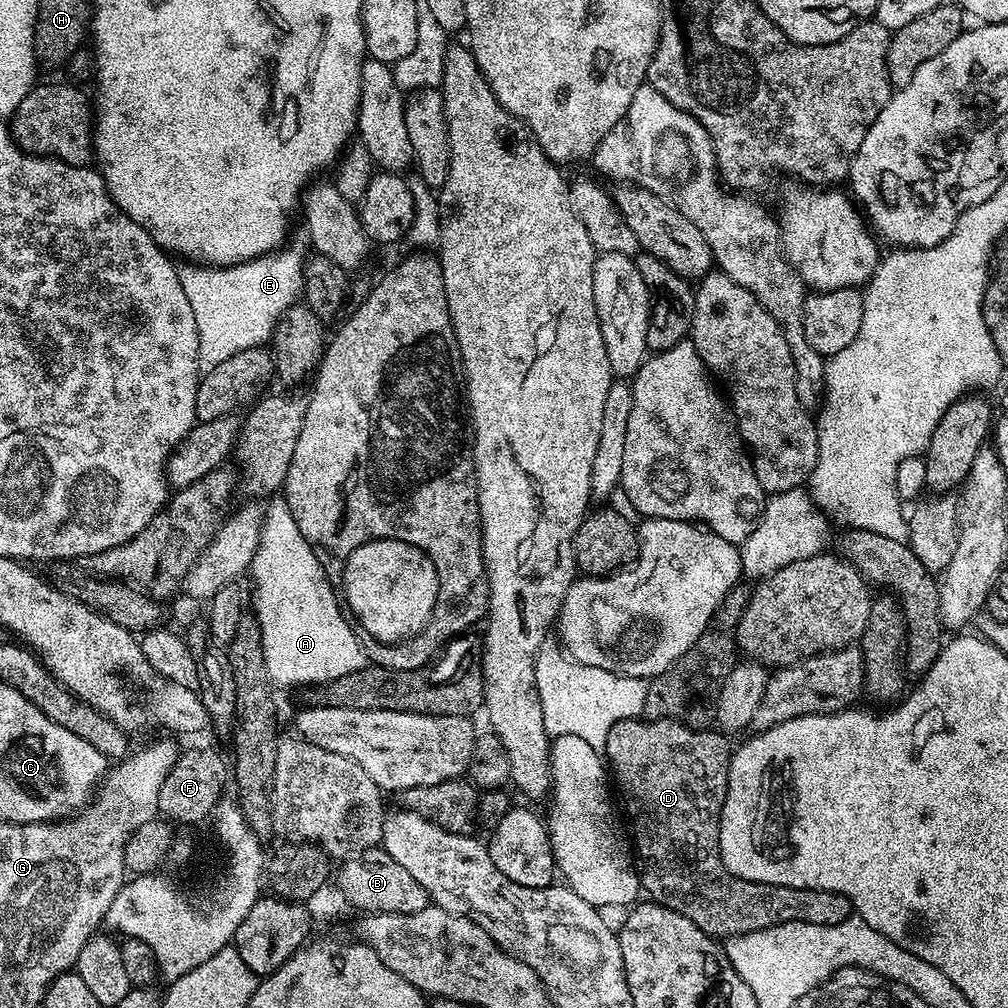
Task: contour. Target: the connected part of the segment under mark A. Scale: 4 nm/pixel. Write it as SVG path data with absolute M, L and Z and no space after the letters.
M276 498L272 505L264 508L264 521L260 523L260 541L252 559L252 604L254 615L261 630L262 654L265 666L273 685L279 684L316 684L323 686L331 680L342 678L356 672L366 664L366 648L356 637L357 629L344 621L341 601L337 593L332 593L332 584L315 556L313 545L309 544L302 530L294 522L288 505L283 499Z

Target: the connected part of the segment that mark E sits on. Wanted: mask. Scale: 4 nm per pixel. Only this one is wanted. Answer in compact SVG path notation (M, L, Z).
M301 240L244 263L222 267L186 264L179 269L179 281L194 310L201 367L226 362L234 354L259 347L271 337L278 318L303 295L306 251L305 241Z

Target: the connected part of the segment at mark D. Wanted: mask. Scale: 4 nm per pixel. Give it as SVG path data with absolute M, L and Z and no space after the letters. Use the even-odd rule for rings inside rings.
M674 718L622 720L610 732L612 740L632 740L632 744L636 744L636 748L624 748L624 752L616 756L616 769L611 775L620 772L618 780L624 780L624 788L628 788L628 794L622 800L628 806L627 819L636 816L630 832L634 837L634 852L638 857L640 883L643 891L649 892L652 895L649 897L655 903L690 918L694 926L713 938L750 934L773 928L782 922L804 920L818 926L838 926L852 917L854 909L850 898L841 892L750 882L732 876L730 870L726 870L720 853L720 815L728 793L728 761L732 759L734 748L725 733L709 730L698 734L686 732L684 728L675 726ZM648 740L668 740L668 744L660 744L660 748L648 748ZM672 740L684 740L684 748L676 748L676 752L672 752ZM696 740L720 740L720 752L716 752L716 756L696 756L696 748L688 748L688 744L696 744Z

